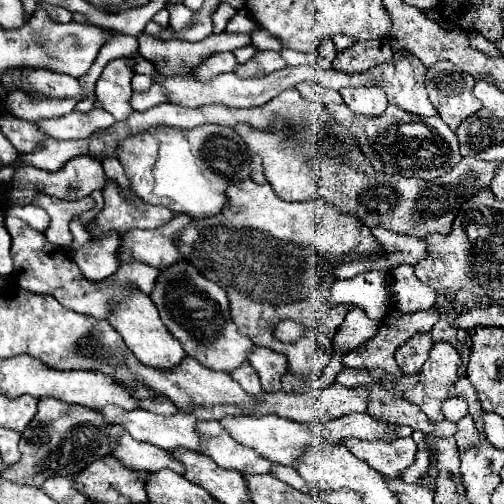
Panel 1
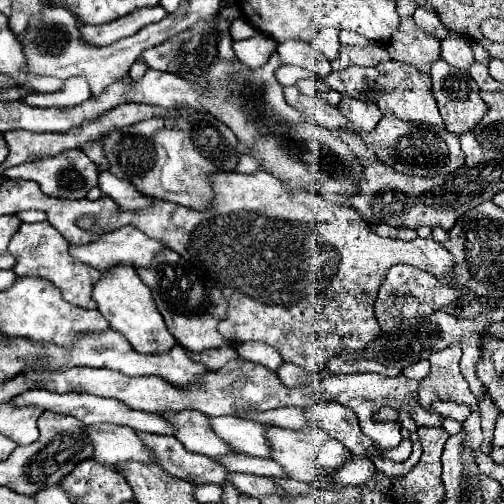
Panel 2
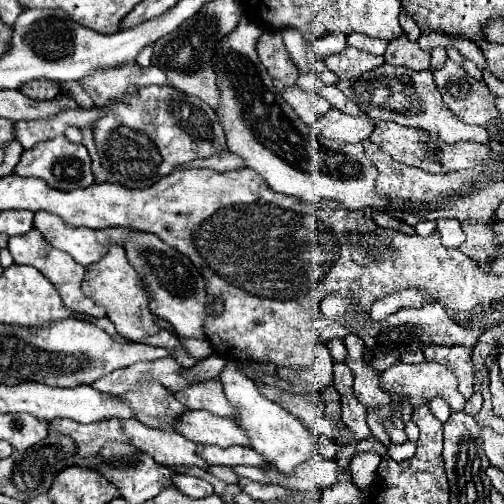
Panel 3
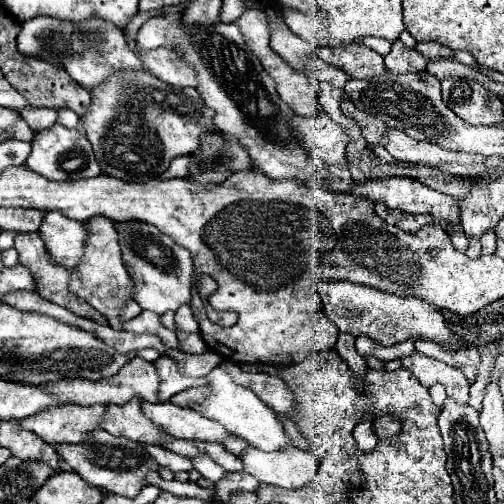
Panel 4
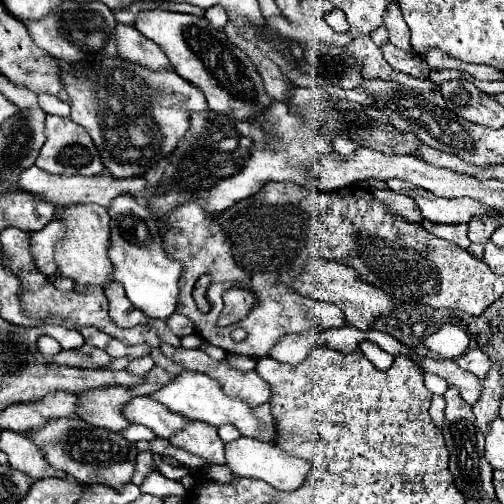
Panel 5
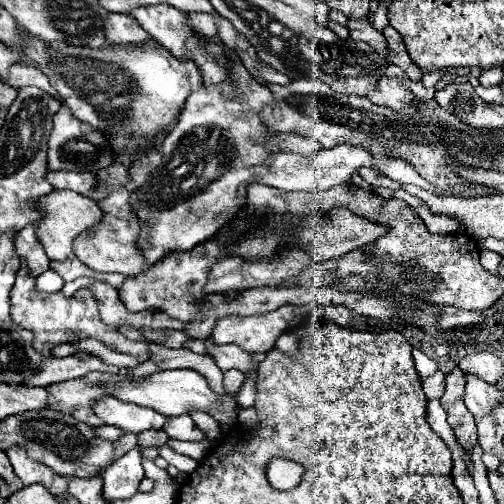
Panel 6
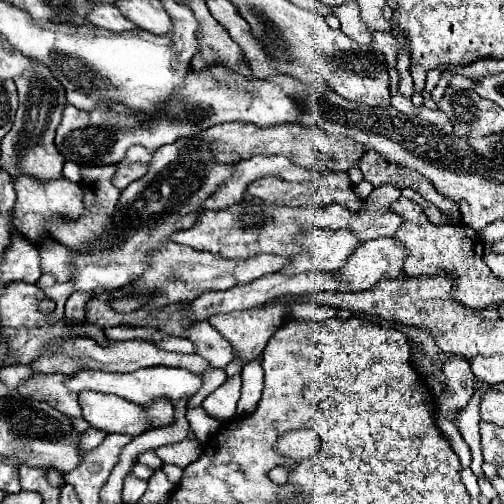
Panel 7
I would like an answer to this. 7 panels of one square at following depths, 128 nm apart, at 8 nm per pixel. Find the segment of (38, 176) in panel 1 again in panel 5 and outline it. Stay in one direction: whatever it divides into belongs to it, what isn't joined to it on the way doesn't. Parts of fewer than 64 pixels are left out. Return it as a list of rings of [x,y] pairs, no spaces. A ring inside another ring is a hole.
[[[46,116],[44,124],[46,124],[46,142],[36,158],[38,168],[42,168],[48,174],[66,174],[66,176],[70,174],[90,176],[90,174],[100,174],[104,170],[100,154],[84,128],[60,116]]]

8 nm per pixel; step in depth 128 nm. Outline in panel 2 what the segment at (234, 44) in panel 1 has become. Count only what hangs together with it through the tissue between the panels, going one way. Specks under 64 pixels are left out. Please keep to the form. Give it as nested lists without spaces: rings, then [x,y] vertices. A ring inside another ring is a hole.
[[[236,18],[232,24],[230,24],[230,34],[232,34],[232,40],[246,40],[246,38],[252,38],[256,36],[256,28],[252,28],[252,24],[248,24],[246,18]]]

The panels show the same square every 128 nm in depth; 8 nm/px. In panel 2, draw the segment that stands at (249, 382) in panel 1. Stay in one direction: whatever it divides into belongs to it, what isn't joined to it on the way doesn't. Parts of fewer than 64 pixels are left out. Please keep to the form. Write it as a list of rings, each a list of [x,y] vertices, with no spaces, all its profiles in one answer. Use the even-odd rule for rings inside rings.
[[[222,348],[222,350],[210,350],[210,352],[202,352],[202,354],[190,354],[194,360],[208,364],[210,370],[220,370],[224,368],[228,362],[232,360],[242,360],[240,354],[232,348]]]

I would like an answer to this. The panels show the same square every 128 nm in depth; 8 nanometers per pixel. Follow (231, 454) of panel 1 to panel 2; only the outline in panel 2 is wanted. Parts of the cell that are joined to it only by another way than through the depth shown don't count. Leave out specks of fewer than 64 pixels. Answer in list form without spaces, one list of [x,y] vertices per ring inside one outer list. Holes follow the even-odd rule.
[[[184,410],[180,414],[172,414],[172,416],[164,416],[166,420],[172,420],[172,424],[176,424],[176,438],[184,444],[184,448],[188,452],[194,454],[202,454],[208,458],[222,458],[228,454],[236,454],[234,448],[230,448],[228,444],[224,444],[224,440],[220,440],[212,428],[210,422],[204,414],[196,412],[196,410]]]

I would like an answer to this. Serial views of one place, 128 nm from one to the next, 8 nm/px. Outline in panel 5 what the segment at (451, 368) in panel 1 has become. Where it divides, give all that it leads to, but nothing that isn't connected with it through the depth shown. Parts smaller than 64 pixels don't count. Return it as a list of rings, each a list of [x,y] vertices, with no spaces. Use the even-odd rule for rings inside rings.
[[[468,350],[460,358],[456,358],[456,364],[468,372],[472,372],[478,378],[484,378],[490,370],[490,358],[482,350]]]

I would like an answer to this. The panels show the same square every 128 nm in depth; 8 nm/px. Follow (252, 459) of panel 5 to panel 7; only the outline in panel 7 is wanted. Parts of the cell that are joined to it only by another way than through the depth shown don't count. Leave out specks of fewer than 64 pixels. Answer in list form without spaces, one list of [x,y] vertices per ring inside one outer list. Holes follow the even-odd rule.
[[[276,466],[274,470],[270,470],[270,480],[280,486],[288,484],[288,478],[290,478],[290,470],[286,466]]]

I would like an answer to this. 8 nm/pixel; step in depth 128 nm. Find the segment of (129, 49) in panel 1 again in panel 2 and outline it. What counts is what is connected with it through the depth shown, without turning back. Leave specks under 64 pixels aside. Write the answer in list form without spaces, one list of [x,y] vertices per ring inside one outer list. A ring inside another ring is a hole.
[[[84,76],[68,78],[68,88],[64,88],[60,94],[28,94],[20,98],[20,102],[36,108],[72,108],[90,98],[90,88]]]

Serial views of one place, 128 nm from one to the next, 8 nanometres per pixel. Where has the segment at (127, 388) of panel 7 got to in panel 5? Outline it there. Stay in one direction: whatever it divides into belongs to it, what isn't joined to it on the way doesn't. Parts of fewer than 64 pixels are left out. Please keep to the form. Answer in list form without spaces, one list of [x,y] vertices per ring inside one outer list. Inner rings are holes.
[[[182,372],[180,376],[174,378],[174,382],[170,382],[168,386],[164,386],[162,390],[154,392],[152,398],[158,400],[160,404],[164,404],[166,408],[170,408],[172,412],[188,416],[190,420],[200,420],[200,422],[206,422],[206,424],[216,426],[216,428],[224,426],[224,424],[232,424],[246,438],[260,438],[260,432],[262,432],[260,440],[276,442],[276,422],[274,422],[274,418],[270,414],[270,406],[268,404],[252,408],[246,400],[226,396],[224,390],[220,388],[218,380],[214,380],[214,378],[206,376],[206,374],[200,374],[200,372]]]

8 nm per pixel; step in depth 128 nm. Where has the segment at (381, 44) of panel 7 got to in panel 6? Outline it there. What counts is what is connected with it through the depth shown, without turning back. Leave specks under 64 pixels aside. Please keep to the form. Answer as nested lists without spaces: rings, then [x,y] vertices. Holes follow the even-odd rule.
[[[390,24],[384,28],[382,34],[384,34],[384,38],[386,38],[386,42],[388,42],[388,48],[390,48],[388,60],[390,60],[392,64],[400,66],[400,68],[410,76],[410,80],[418,82],[418,80],[422,78],[422,72],[420,72],[420,68],[414,68],[414,64],[412,64],[412,60],[410,60],[410,56],[408,56],[408,50],[404,48],[402,36],[400,36],[400,34],[396,32],[396,28],[392,28]]]

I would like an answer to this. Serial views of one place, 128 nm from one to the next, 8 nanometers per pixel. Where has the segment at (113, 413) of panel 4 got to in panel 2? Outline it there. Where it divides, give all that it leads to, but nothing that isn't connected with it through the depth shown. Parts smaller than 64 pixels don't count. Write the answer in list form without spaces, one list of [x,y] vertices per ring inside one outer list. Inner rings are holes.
[[[138,434],[138,436],[154,450],[156,464],[160,464],[172,476],[188,480],[196,486],[212,482],[224,488],[226,484],[230,484],[226,466],[222,466],[212,458],[188,452],[174,436],[156,436],[156,434]]]

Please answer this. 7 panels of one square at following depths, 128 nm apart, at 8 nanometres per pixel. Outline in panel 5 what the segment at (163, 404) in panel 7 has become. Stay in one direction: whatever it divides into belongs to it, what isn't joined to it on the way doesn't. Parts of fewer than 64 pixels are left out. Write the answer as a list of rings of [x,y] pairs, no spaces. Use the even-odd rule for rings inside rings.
[[[190,422],[186,430],[174,434],[170,442],[178,448],[184,448],[192,454],[202,456],[210,464],[224,464],[224,442],[216,434],[214,426],[202,424],[202,422]]]

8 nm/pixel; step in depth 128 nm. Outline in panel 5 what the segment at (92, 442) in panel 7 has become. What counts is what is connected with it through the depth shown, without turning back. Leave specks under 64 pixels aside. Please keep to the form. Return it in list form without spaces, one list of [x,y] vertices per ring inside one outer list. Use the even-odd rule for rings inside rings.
[[[130,424],[128,430],[120,432],[124,438],[128,438],[130,442],[138,442],[138,440],[154,440],[156,434],[150,430],[150,428],[144,428],[144,426],[138,426],[138,424]]]

